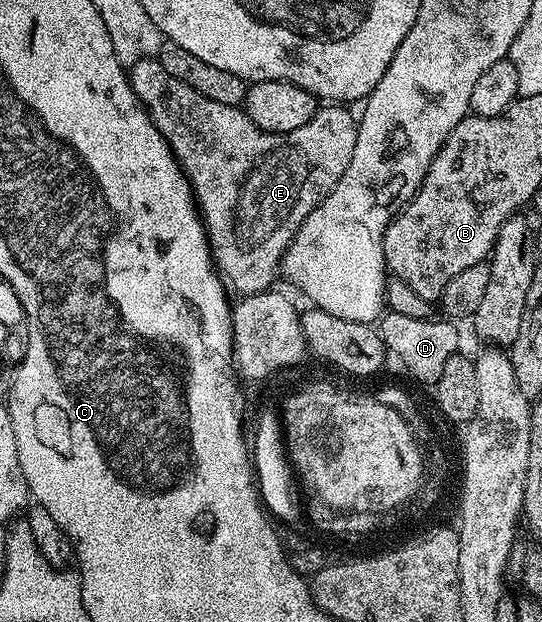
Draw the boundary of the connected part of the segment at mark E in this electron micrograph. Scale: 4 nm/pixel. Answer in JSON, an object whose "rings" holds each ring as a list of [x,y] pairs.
{"rings":[[[145,58],[129,67],[128,77],[142,107],[158,125],[158,131],[170,145],[194,190],[194,200],[210,241],[210,253],[214,255],[223,286],[231,295],[265,294],[275,285],[274,277],[279,277],[282,258],[302,221],[336,188],[340,176],[348,172],[358,135],[355,115],[350,115],[345,105],[326,104],[308,124],[300,124],[300,128],[292,132],[263,134],[259,126],[252,124],[245,109],[216,104],[216,100],[200,96],[200,92],[176,80],[176,76],[168,76],[157,58]]]}

